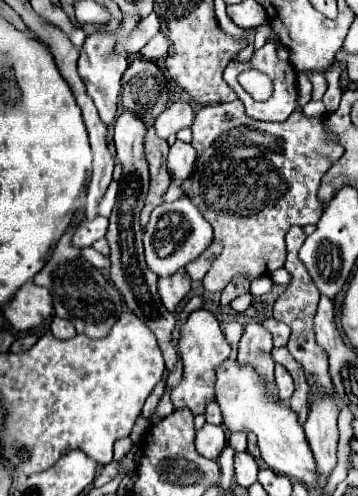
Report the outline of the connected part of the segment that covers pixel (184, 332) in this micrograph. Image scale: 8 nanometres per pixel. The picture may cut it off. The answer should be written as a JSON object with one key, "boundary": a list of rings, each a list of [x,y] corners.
{"boundary":[[[199,309],[199,311],[193,311],[187,317],[187,321],[181,325],[181,337],[179,337],[177,347],[179,347],[179,355],[183,361],[183,379],[177,385],[177,389],[171,391],[171,401],[177,409],[187,407],[195,415],[205,413],[207,403],[215,399],[215,379],[217,379],[215,369],[229,357],[231,345],[225,339],[215,315],[207,309]]]}

